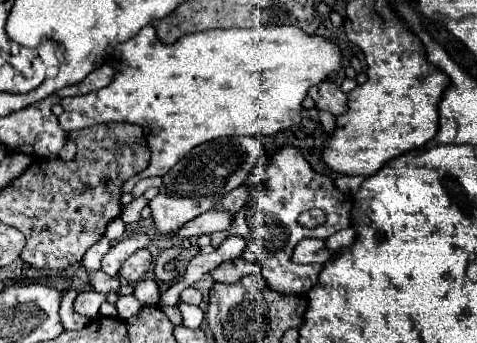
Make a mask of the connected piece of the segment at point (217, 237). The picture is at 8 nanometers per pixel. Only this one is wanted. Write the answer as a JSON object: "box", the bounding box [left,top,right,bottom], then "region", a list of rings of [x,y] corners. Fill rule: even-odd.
{"box":[210,144,352,294],"region":[[[284,144],[278,148],[272,156],[268,156],[268,166],[258,166],[252,170],[252,174],[246,178],[244,186],[248,188],[248,202],[232,216],[232,224],[222,230],[210,234],[212,246],[218,248],[226,236],[238,234],[248,244],[244,248],[242,258],[250,262],[258,262],[262,266],[262,274],[278,292],[284,294],[304,294],[318,282],[318,274],[322,270],[320,264],[294,264],[290,260],[294,246],[302,238],[328,238],[334,232],[350,226],[350,210],[352,210],[352,198],[332,184],[332,178],[316,174],[310,164],[304,160],[300,148],[292,144]],[[320,208],[326,212],[326,222],[318,228],[302,228],[298,224],[298,216],[304,210]]]}

